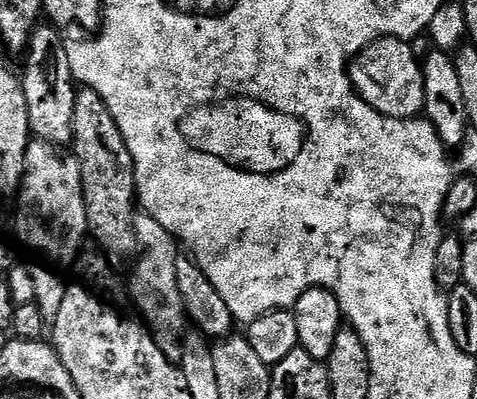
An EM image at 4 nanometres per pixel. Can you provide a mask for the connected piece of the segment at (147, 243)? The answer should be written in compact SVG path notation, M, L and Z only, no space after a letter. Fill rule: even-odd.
M147 214L136 217L136 238L142 251L140 261L132 272L132 288L130 284L130 300L136 303L135 311L146 321L156 344L176 362L182 351L182 337L185 335L186 313L182 294L178 288L178 249L177 241L154 218Z

